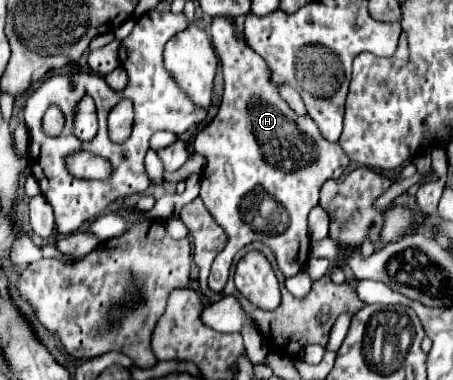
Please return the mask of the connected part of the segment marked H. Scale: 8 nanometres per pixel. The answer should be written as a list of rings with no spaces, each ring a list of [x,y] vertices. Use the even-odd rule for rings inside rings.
[[[226,25],[226,33],[212,33],[212,45],[224,73],[224,95],[216,117],[202,131],[198,131],[192,145],[196,153],[206,157],[206,169],[202,173],[200,189],[202,201],[228,235],[228,245],[216,257],[208,277],[208,285],[214,291],[222,291],[228,281],[228,271],[234,255],[252,241],[262,241],[274,251],[284,277],[292,277],[304,269],[310,249],[306,227],[308,213],[318,205],[322,183],[328,179],[340,179],[340,175],[350,165],[350,159],[338,143],[324,139],[310,115],[298,115],[290,109],[290,105],[280,97],[276,83],[272,81],[268,63],[246,43],[236,41],[230,25]]]

